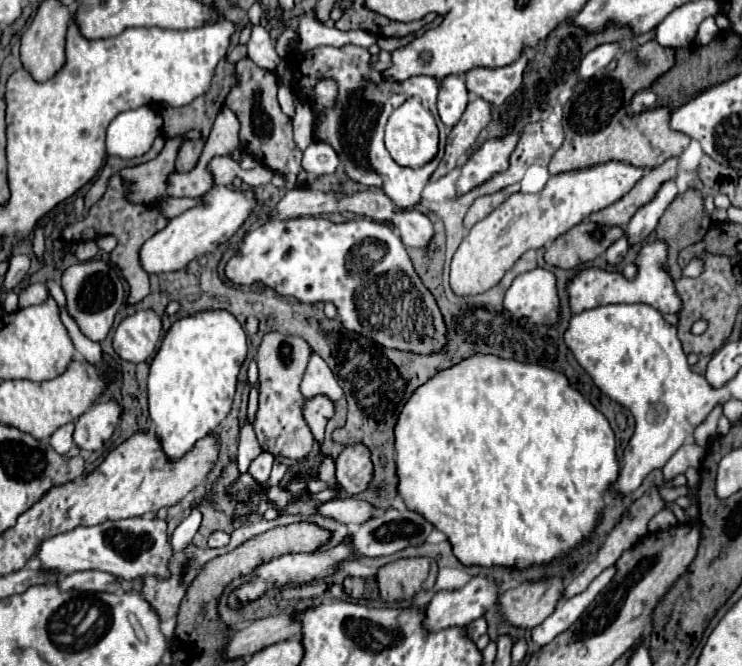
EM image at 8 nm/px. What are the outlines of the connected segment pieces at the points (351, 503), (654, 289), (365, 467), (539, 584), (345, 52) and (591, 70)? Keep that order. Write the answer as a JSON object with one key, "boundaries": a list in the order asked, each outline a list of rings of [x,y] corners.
{"boundaries":[[[[338,497],[332,501],[326,501],[318,505],[318,513],[324,517],[332,517],[344,525],[348,523],[364,523],[372,517],[372,507],[366,501],[354,499],[354,497]]],[[[656,239],[652,243],[642,245],[642,249],[636,257],[636,265],[640,269],[638,269],[638,275],[634,281],[628,281],[620,273],[602,271],[596,267],[580,271],[570,281],[570,307],[572,307],[572,311],[582,313],[588,309],[596,309],[602,305],[616,305],[616,303],[646,303],[662,313],[678,313],[682,305],[680,305],[680,299],[674,291],[674,283],[672,283],[670,275],[662,269],[662,263],[666,263],[666,245]]],[[[350,445],[336,457],[336,479],[346,495],[362,493],[372,479],[372,461],[364,445]]],[[[562,579],[522,583],[498,595],[498,607],[508,625],[518,629],[534,629],[562,599]]],[[[344,45],[344,47],[316,47],[304,55],[298,55],[298,73],[296,73],[296,85],[294,85],[294,91],[298,93],[298,97],[302,99],[310,99],[312,97],[312,89],[316,85],[318,79],[324,79],[324,77],[330,77],[330,79],[336,79],[338,81],[338,103],[334,109],[326,111],[324,119],[322,121],[316,121],[314,119],[314,139],[316,141],[324,141],[324,143],[330,143],[340,159],[342,159],[342,165],[346,169],[346,175],[356,181],[356,183],[362,183],[366,187],[370,187],[370,183],[382,183],[382,191],[394,201],[394,205],[398,209],[412,209],[420,203],[422,199],[422,189],[426,187],[426,183],[430,181],[430,175],[434,173],[434,169],[438,167],[440,163],[440,153],[438,153],[438,159],[432,159],[430,163],[426,163],[424,167],[420,169],[408,169],[408,167],[400,167],[392,157],[390,153],[386,151],[384,147],[384,125],[390,117],[390,113],[400,107],[408,97],[412,95],[420,95],[422,99],[422,105],[424,107],[430,107],[432,111],[436,111],[436,95],[438,95],[438,87],[440,87],[440,81],[434,79],[434,77],[410,77],[406,79],[404,83],[390,83],[390,81],[384,81],[380,71],[378,69],[372,69],[368,65],[370,61],[370,53],[368,49],[362,49],[362,47],[356,47],[356,45]]],[[[618,43],[600,45],[594,51],[590,51],[580,65],[580,79],[592,79],[602,67],[606,67],[614,57],[618,55]]]]}

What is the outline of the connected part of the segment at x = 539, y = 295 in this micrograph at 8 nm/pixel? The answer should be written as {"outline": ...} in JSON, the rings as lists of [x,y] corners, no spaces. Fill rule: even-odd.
{"outline":[[[538,267],[538,269],[532,269],[532,271],[518,275],[512,281],[510,289],[506,291],[504,307],[516,319],[526,319],[528,323],[536,323],[536,325],[556,325],[560,321],[560,297],[558,297],[554,273]]]}

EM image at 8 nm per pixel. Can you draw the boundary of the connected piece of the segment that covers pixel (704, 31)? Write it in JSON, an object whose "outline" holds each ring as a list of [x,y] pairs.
{"outline":[[[708,17],[708,19],[704,19],[704,21],[700,23],[694,43],[698,43],[698,45],[708,45],[708,43],[716,37],[716,33],[718,33],[718,27],[716,27],[716,23],[714,23],[714,17]]]}

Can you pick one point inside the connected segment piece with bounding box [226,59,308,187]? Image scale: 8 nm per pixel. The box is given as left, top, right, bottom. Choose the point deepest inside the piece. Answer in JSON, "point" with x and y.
{"point":[266,133]}

